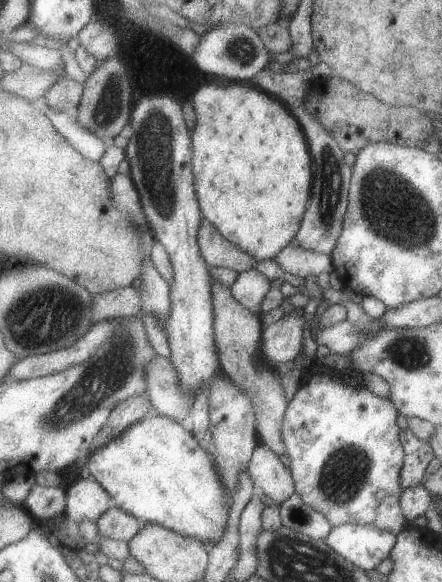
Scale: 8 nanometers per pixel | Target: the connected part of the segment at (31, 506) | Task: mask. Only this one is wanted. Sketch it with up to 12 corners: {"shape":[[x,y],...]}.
{"shape":[[35,483],[22,507],[36,523],[66,514],[67,490]]}

